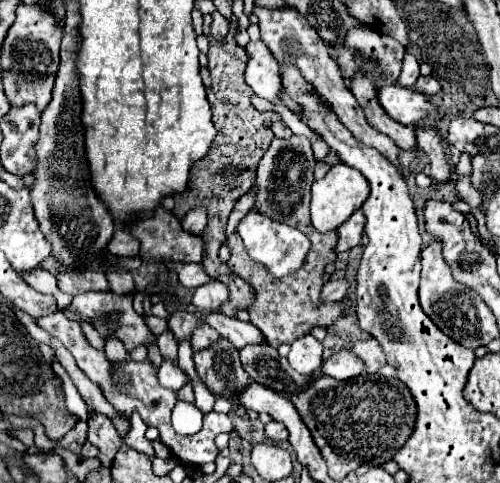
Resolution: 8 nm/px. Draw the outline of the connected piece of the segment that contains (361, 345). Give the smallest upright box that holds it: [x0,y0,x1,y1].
[352,338,386,372]

